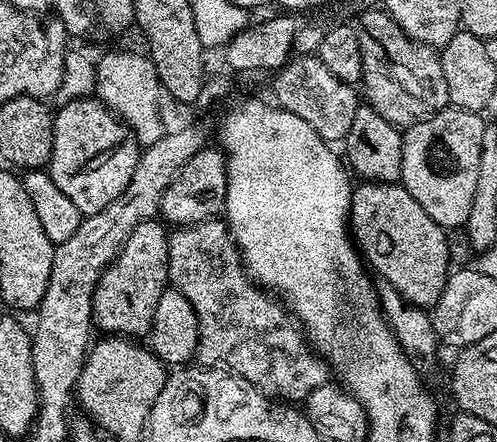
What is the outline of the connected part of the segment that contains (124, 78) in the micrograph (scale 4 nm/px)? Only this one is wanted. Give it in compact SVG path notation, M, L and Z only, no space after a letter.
M143 51L140 52L108 52L101 60L97 59L94 96L132 131L141 149L146 149L164 136L166 125L160 117L162 89L156 67Z

